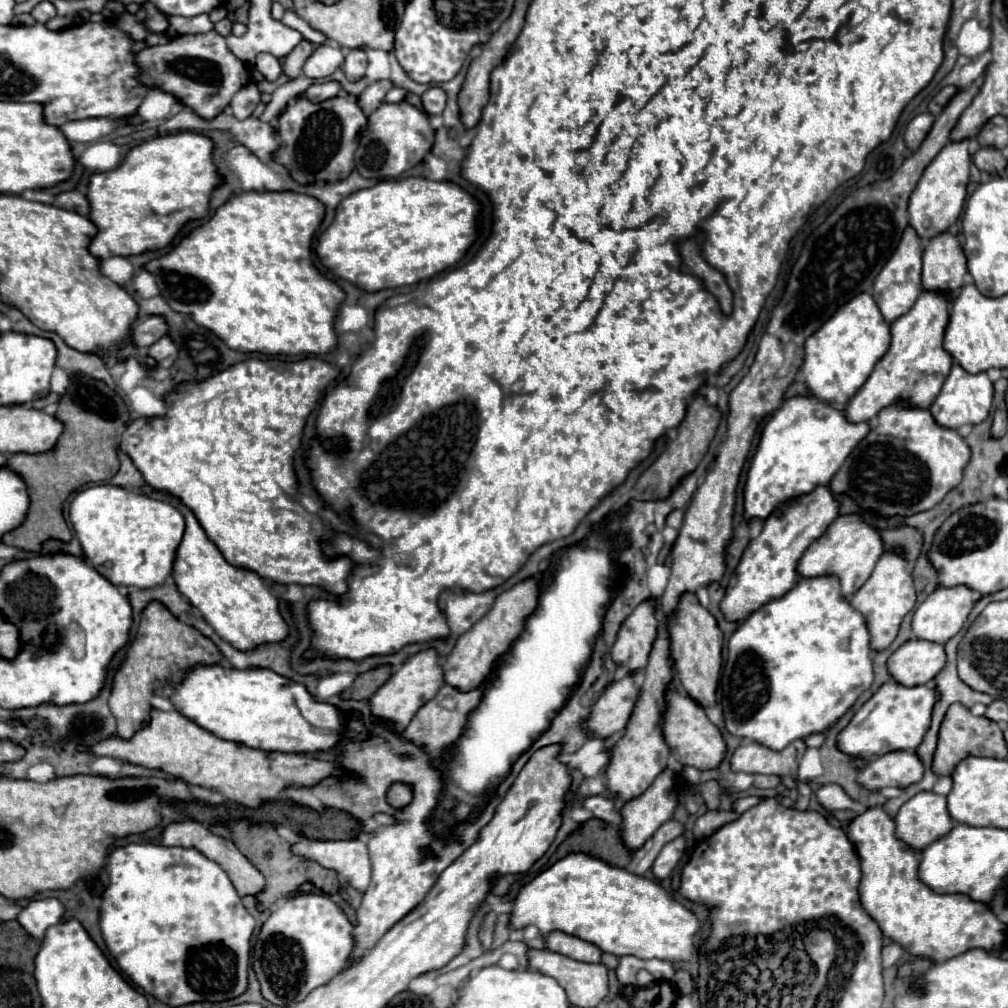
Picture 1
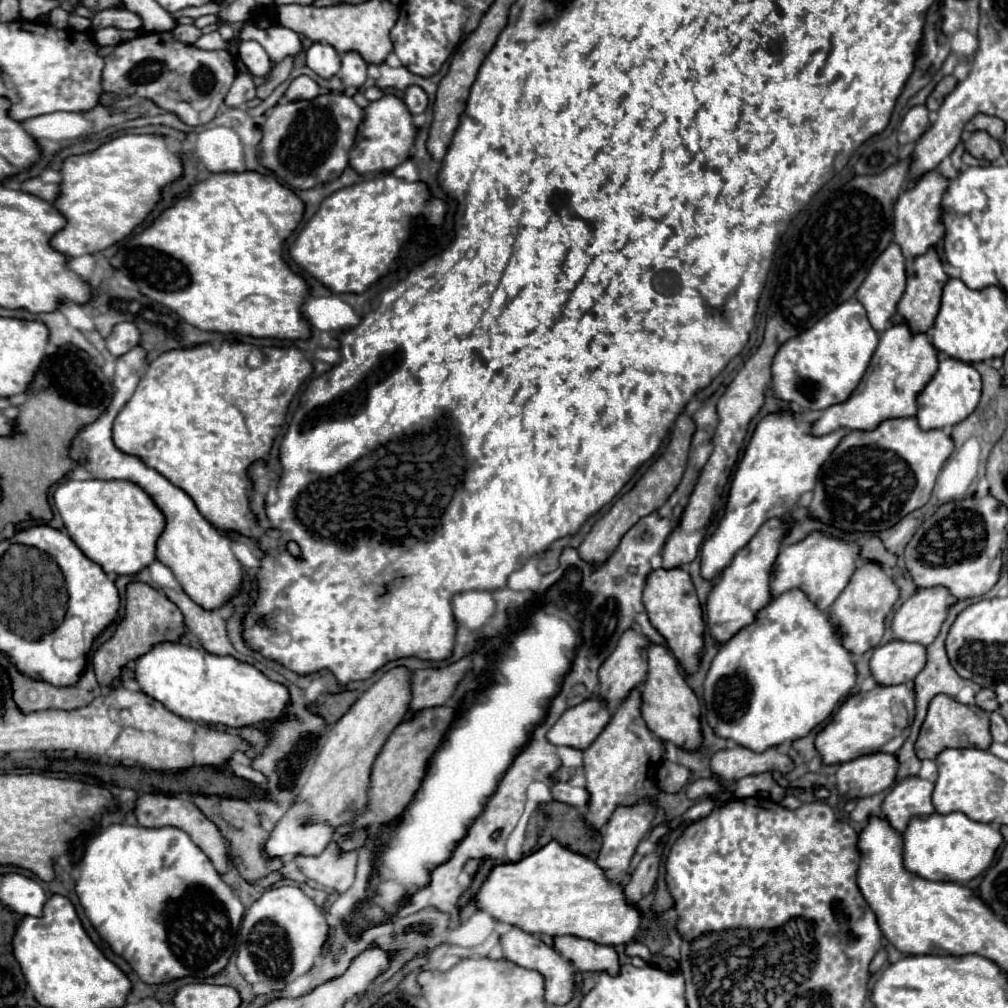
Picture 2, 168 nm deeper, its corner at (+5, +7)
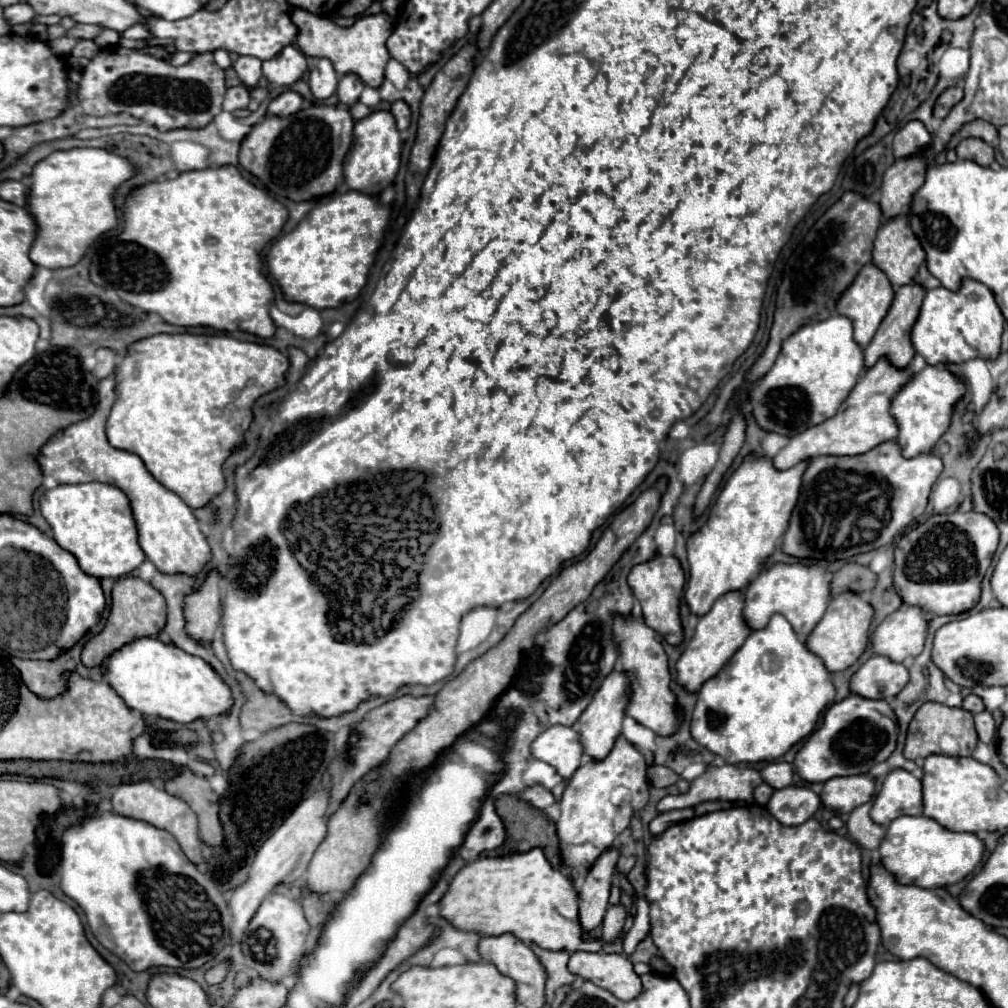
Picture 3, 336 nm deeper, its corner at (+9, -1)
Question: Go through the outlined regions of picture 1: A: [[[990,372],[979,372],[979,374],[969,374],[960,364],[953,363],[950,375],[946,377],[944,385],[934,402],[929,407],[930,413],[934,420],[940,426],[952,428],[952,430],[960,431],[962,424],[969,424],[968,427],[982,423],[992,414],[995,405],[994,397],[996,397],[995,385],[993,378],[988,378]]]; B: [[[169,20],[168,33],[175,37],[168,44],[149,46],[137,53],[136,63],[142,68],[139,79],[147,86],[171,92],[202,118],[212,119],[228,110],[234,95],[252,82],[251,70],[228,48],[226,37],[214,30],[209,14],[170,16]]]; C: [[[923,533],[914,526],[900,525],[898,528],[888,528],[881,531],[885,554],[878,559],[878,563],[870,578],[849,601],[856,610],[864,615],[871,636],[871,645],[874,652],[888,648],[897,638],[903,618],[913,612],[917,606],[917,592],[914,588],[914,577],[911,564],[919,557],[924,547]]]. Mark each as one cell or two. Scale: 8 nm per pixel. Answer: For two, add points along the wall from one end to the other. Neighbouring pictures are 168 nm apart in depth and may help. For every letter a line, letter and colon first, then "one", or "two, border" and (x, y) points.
A: one
B: two, border (213, 29), (203, 33), (177, 34), (175, 36)
C: two, border (885, 551), (896, 550), (910, 565)

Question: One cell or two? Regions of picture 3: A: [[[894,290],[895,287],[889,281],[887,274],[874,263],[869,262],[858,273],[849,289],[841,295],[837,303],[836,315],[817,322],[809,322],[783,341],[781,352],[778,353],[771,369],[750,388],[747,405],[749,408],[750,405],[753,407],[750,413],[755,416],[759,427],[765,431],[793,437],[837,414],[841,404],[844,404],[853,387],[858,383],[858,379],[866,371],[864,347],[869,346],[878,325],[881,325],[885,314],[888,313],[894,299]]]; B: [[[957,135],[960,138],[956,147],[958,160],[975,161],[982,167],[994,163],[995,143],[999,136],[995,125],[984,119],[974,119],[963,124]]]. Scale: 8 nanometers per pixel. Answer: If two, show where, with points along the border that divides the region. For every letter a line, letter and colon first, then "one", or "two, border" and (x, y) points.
A: two, border (837, 313), (846, 316), (852, 323), (853, 338), (863, 348)
B: two, border (960, 139), (962, 137), (978, 137), (994, 145)

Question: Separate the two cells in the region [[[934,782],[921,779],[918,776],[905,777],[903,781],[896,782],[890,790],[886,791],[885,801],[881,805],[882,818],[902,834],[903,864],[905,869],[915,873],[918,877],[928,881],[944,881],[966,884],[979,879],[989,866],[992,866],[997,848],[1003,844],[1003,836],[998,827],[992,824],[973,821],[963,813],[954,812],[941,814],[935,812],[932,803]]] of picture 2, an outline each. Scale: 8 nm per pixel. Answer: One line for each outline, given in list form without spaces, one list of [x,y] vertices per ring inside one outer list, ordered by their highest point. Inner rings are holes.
[[[918,776],[905,777],[886,791],[885,801],[881,805],[882,818],[902,834],[910,818],[926,817],[935,812],[932,803],[934,782]]]
[[[931,813],[926,817],[911,817],[902,833],[903,864],[905,869],[928,881],[944,881],[966,884],[979,879],[989,866],[992,866],[997,848],[1003,844],[1003,836],[998,827],[992,824],[973,821],[963,813]]]

